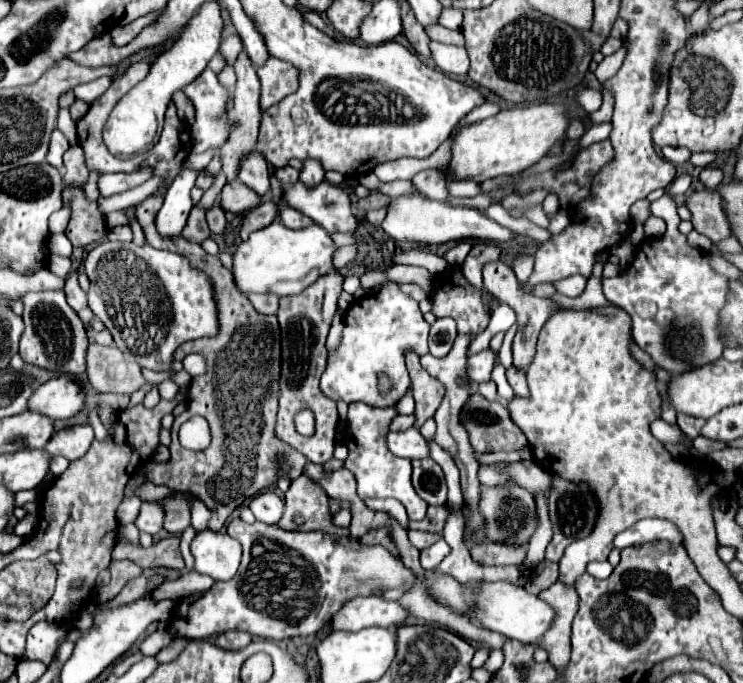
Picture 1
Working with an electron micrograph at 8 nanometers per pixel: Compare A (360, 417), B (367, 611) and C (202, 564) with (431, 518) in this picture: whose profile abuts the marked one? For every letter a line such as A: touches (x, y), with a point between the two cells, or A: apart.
A: touches (422, 517)
B: apart
C: apart

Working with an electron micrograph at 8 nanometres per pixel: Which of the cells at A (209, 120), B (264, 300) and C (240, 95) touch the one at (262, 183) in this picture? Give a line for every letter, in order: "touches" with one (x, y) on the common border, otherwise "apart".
A: apart
B: apart
C: touches (241, 160)

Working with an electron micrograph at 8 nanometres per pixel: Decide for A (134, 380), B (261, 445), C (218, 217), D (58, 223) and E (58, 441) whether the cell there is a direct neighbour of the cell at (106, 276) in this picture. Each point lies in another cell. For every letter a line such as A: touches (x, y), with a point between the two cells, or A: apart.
A: touches (128, 355)
B: touches (208, 278)
C: apart
D: apart
E: apart

